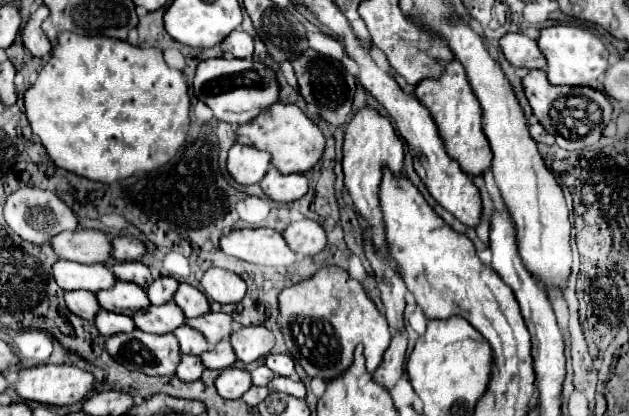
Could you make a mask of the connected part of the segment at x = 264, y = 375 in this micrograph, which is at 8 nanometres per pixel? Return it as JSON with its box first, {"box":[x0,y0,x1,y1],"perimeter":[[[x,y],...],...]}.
{"box":[252,365,274,385],"perimeter":[[[260,365],[252,371],[252,383],[254,385],[268,385],[268,381],[272,381],[274,373],[266,367],[266,365]]]}

